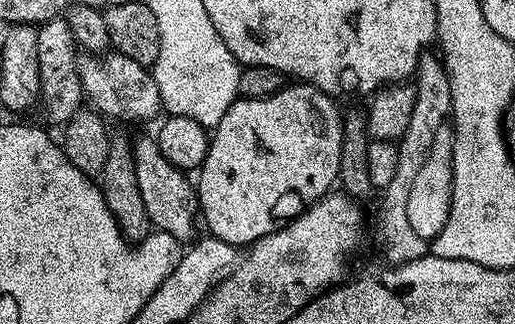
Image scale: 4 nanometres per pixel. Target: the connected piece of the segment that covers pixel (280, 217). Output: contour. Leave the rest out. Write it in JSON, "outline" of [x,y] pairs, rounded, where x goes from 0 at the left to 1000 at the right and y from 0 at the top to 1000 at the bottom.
{"outline":[[[561,259],[522,290],[518,302],[474,302],[464,299],[462,315],[454,315],[447,330],[431,340],[431,364],[414,392],[408,454],[400,472],[400,491],[394,494],[388,522],[381,537],[381,596],[384,605],[384,642],[388,651],[390,682],[400,682],[400,698],[410,725],[427,741],[435,741],[443,756],[456,765],[478,765],[495,747],[503,747],[513,728],[548,707],[550,694],[567,673],[577,673],[581,660],[598,636],[608,636],[619,611],[633,608],[643,596],[641,574],[658,559],[656,534],[664,515],[664,367],[666,355],[656,352],[650,306],[639,290],[617,278],[612,265],[600,259]]]}

